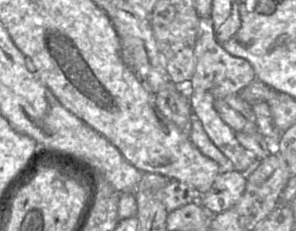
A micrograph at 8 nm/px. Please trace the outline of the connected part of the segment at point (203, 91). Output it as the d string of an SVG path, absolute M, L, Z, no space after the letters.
M200 18L195 45L195 71L191 79L191 110L201 121L205 132L212 142L232 162L234 170L244 174L257 161L256 156L239 143L235 132L221 119L215 110L214 101L239 93L255 79L254 69L247 60L229 54L218 43L214 33L212 18Z

